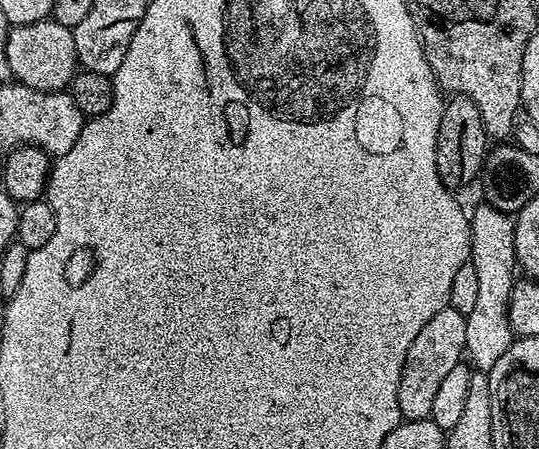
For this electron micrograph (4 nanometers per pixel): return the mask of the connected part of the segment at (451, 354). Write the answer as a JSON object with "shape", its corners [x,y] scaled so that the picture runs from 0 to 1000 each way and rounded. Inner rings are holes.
{"shape":[[[835,679],[818,688],[781,742],[774,742],[774,759],[759,768],[759,786],[751,795],[751,813],[744,822],[744,849],[737,866],[737,893],[748,933],[790,933],[803,911],[803,891],[818,849],[861,797],[870,773],[868,704],[848,697]]]}

